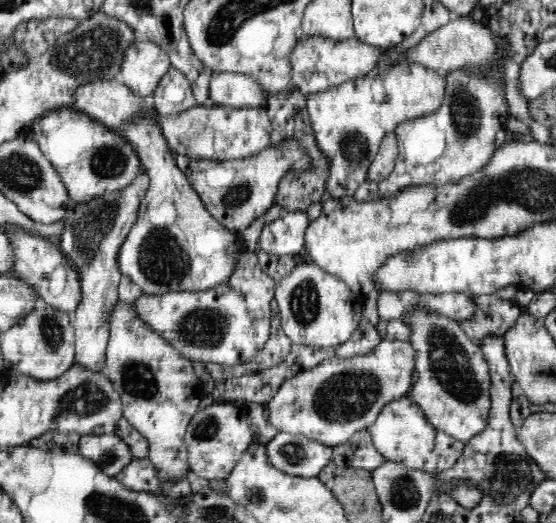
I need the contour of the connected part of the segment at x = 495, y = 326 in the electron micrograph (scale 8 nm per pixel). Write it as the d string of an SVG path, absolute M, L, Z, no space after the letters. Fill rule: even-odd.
M471 293L471 296L478 308L470 320L460 320L458 323L476 345L487 335L504 336L505 332L514 326L523 310L515 299L499 298L496 293Z

